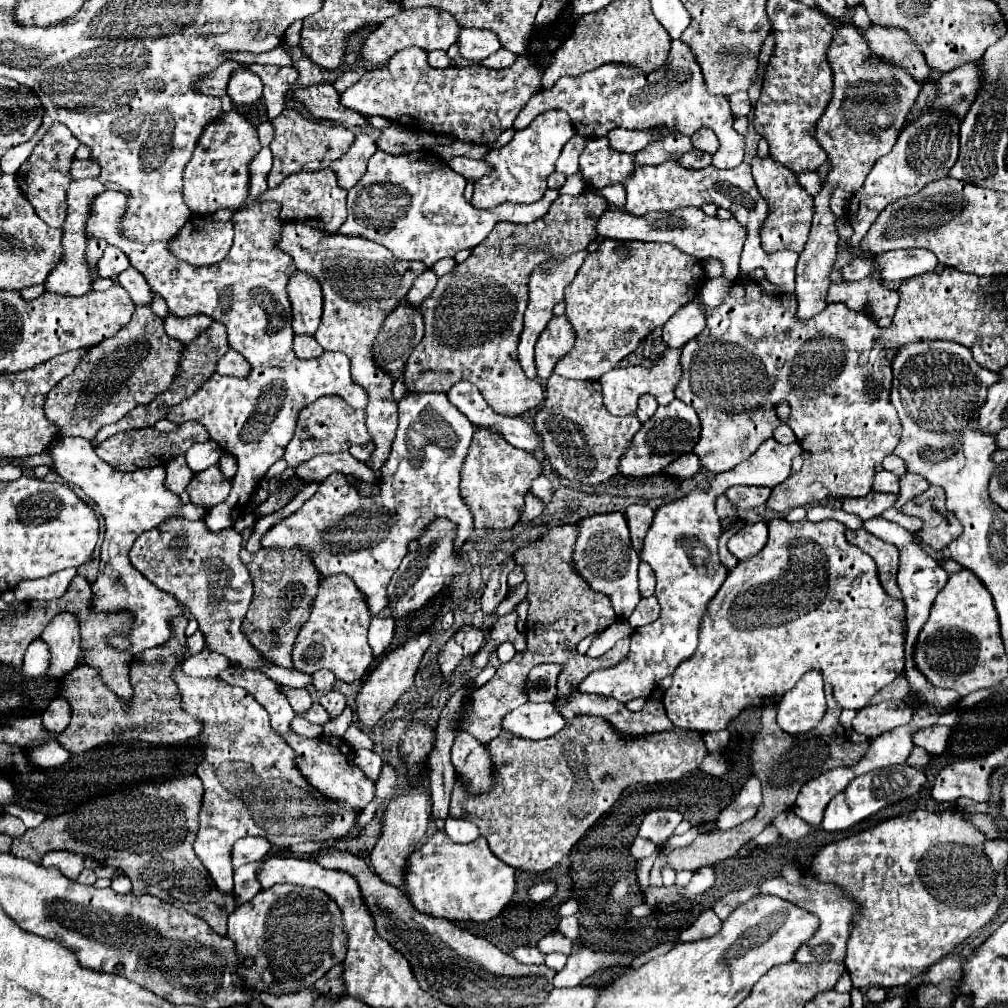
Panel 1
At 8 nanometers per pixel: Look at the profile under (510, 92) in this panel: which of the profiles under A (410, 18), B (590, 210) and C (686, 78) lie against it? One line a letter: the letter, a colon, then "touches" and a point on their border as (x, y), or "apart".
A: touches (401, 50)
B: apart
C: touches (524, 106)

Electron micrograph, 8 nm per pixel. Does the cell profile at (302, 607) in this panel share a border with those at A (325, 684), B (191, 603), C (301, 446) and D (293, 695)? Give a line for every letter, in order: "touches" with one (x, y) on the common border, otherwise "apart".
A: apart
B: touches (244, 617)
C: apart
D: apart

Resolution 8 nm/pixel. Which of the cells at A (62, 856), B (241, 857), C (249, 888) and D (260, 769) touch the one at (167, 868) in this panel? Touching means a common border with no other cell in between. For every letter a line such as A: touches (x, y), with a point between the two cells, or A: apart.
A: touches (61, 848)
B: apart
C: touches (235, 898)
D: touches (196, 837)

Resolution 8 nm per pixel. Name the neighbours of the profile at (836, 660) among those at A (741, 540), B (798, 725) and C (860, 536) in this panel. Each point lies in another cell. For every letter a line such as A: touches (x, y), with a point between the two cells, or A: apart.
A: touches (762, 549)
B: touches (800, 677)
C: touches (875, 565)

